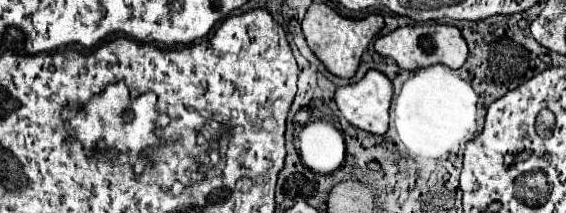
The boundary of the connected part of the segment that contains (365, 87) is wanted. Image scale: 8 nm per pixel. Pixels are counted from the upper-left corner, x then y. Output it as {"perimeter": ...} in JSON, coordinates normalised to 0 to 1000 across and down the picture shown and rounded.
{"perimeter":[[[655,324],[634,390],[599,408],[592,437],[592,484],[624,596],[659,634],[677,634],[687,587],[691,455],[691,380],[673,333]]]}

